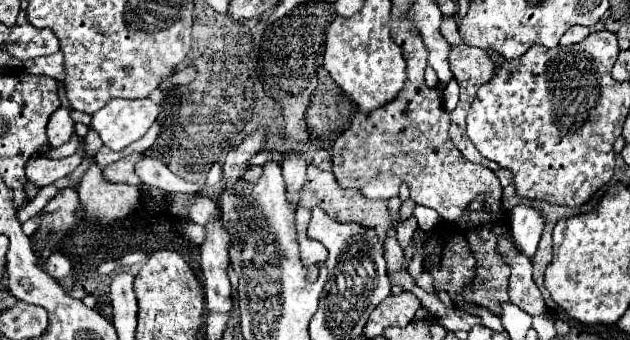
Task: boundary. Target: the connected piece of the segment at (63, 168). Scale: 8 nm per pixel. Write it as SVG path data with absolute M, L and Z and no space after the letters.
M74 153L66 159L60 159L60 161L46 159L46 157L32 157L30 161L26 161L24 169L26 169L26 177L30 181L34 181L38 187L44 187L44 185L54 183L60 177L70 175L80 165L80 161L82 161L82 157L78 157L78 153Z

